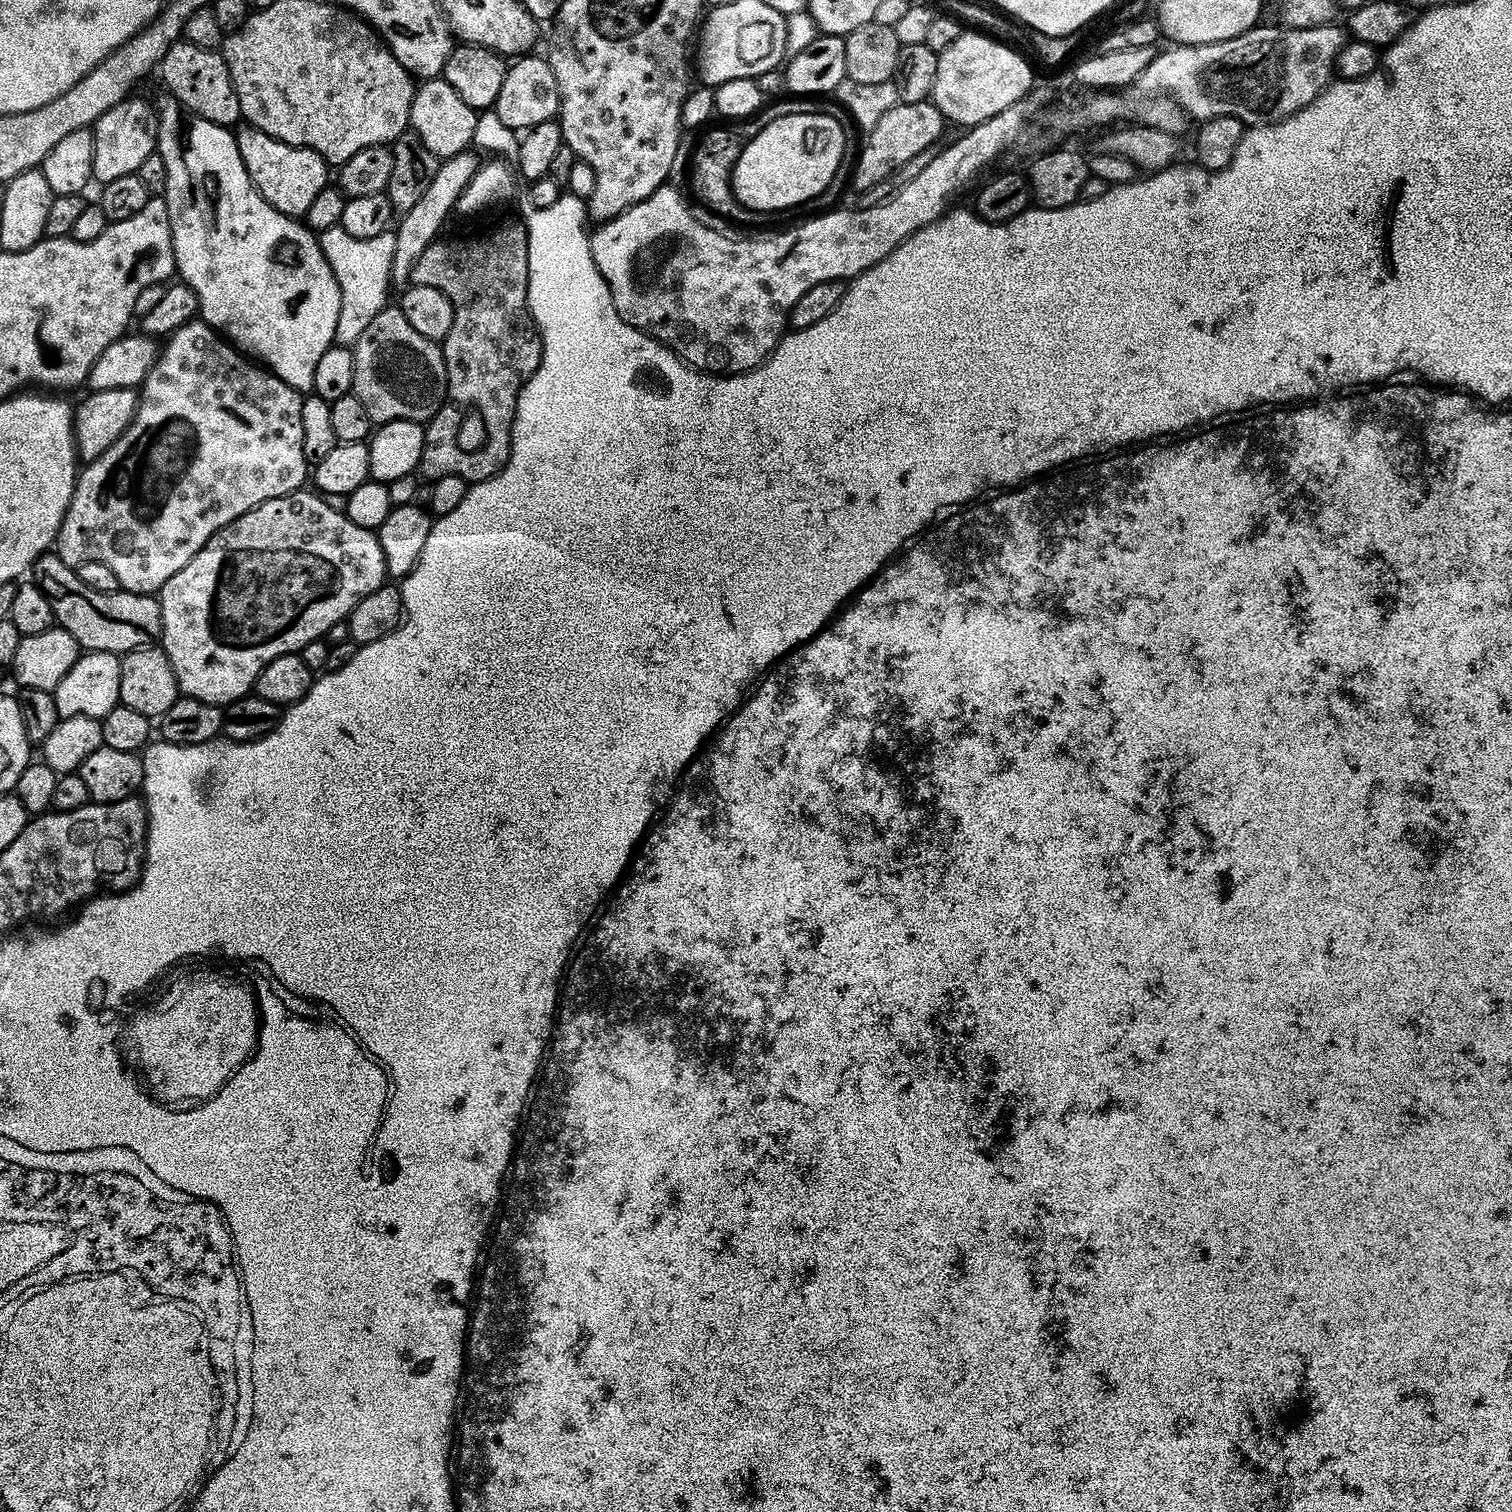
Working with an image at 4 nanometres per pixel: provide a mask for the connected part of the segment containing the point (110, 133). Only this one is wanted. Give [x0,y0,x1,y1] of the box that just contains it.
[92,98,157,185]

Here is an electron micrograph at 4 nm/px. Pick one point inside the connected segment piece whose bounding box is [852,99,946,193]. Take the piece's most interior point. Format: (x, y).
(904, 132)

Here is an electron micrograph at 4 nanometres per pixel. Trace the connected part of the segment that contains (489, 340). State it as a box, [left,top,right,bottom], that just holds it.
[411,223,544,482]

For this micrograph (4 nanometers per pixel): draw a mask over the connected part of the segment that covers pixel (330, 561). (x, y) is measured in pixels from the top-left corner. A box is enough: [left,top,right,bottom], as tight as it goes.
[158,491,388,706]

